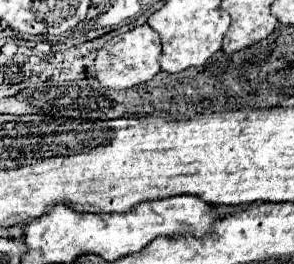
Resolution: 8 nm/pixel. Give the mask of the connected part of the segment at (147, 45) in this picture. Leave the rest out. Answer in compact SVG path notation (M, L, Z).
M145 23L141 27L135 27L135 29L127 31L127 33L121 33L121 35L111 37L99 49L97 59L95 59L97 81L103 87L109 87L109 89L129 89L133 85L139 85L139 83L145 83L145 81L153 79L161 71L159 59L161 59L161 39Z

